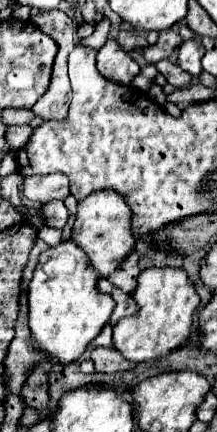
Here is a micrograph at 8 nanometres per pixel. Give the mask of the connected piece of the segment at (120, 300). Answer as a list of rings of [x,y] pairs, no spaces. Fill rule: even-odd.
[[[101,279],[101,281],[99,281],[99,289],[101,289],[103,293],[109,293],[109,295],[115,299],[115,309],[113,309],[111,319],[109,319],[111,325],[115,325],[121,317],[127,317],[127,315],[135,315],[135,313],[137,313],[137,303],[135,303],[135,299],[133,299],[129,293],[125,293],[123,289],[111,285],[107,279]]]

